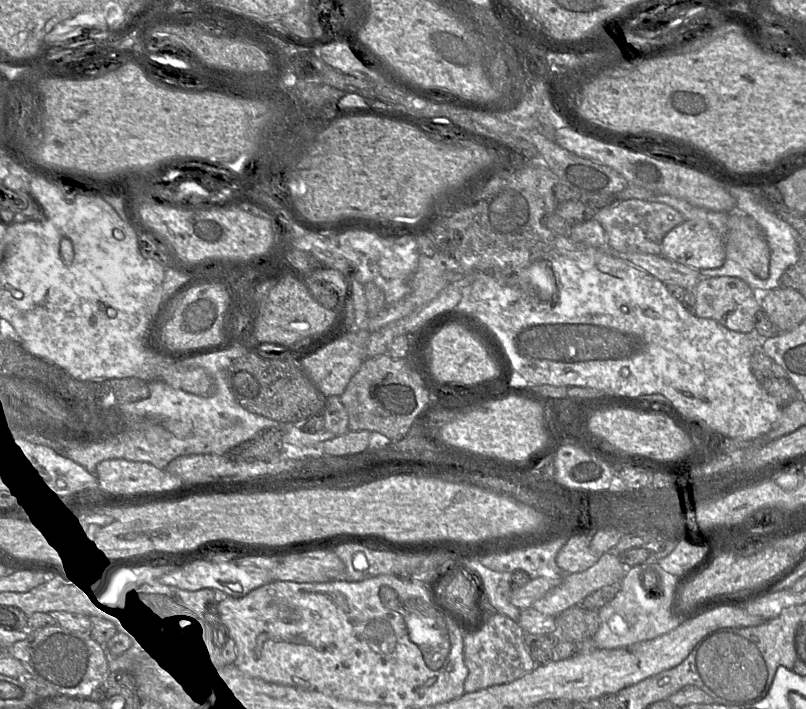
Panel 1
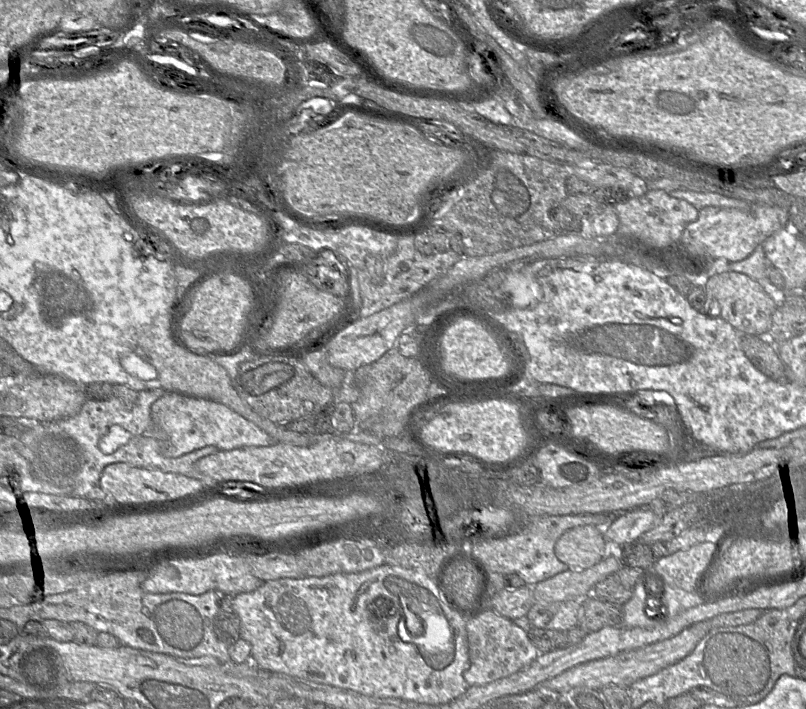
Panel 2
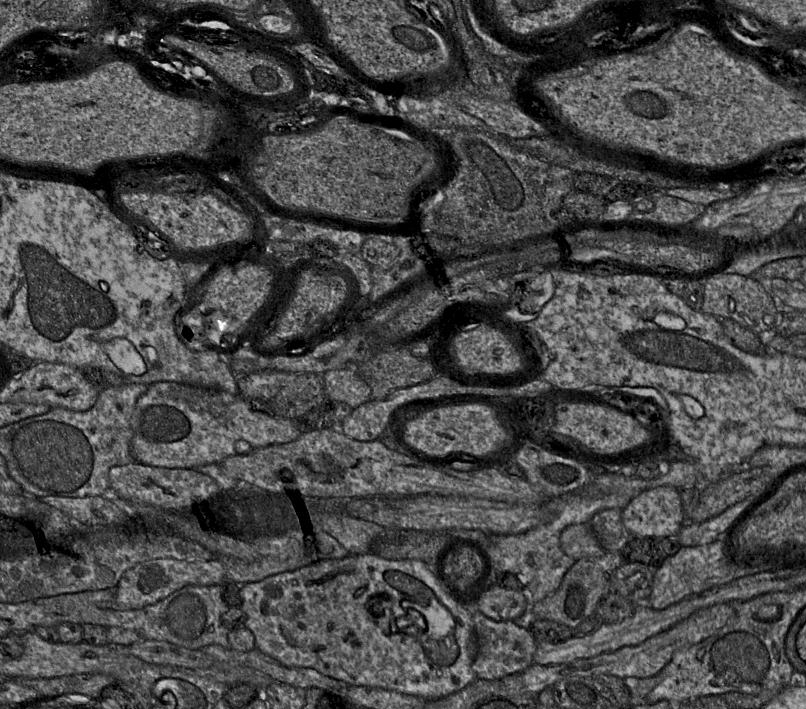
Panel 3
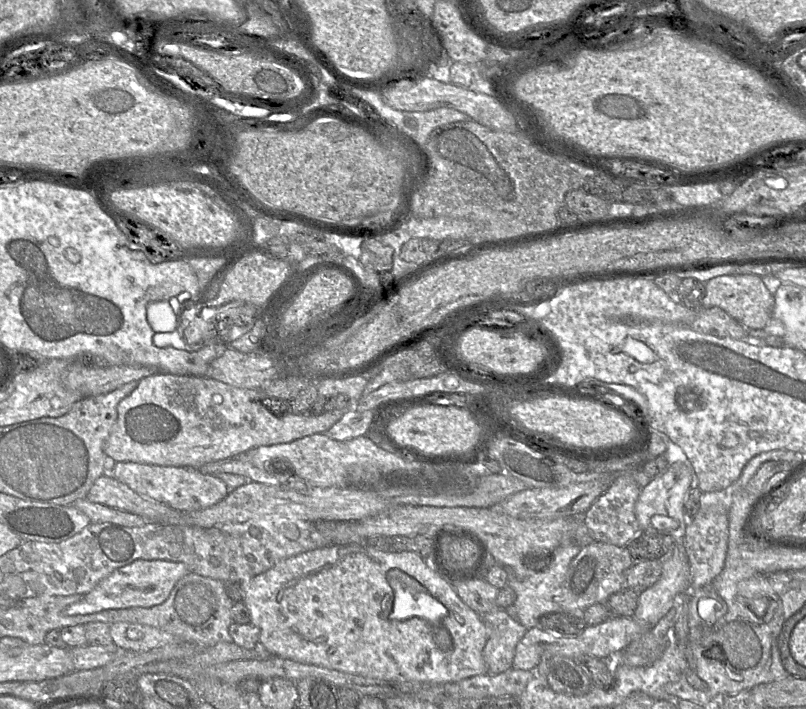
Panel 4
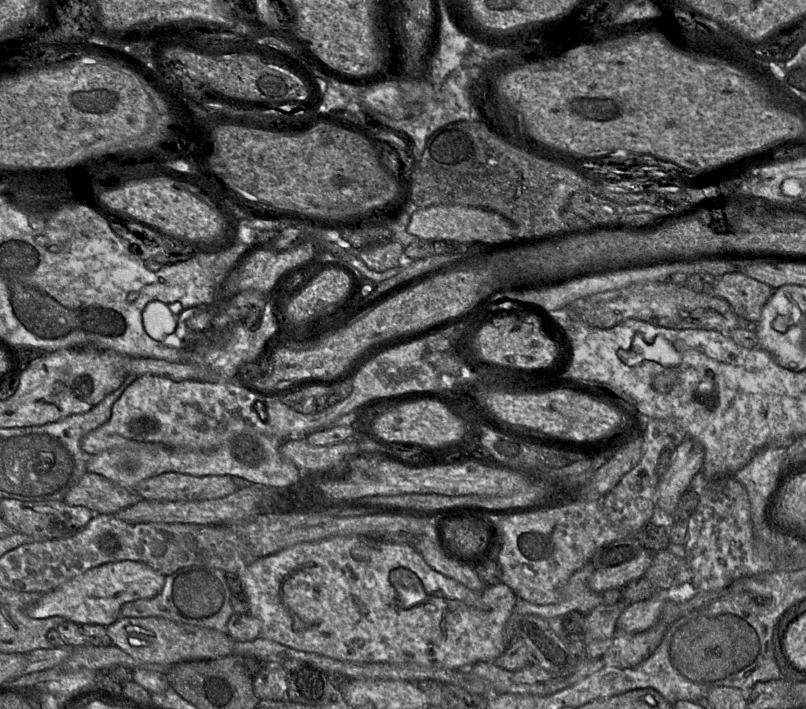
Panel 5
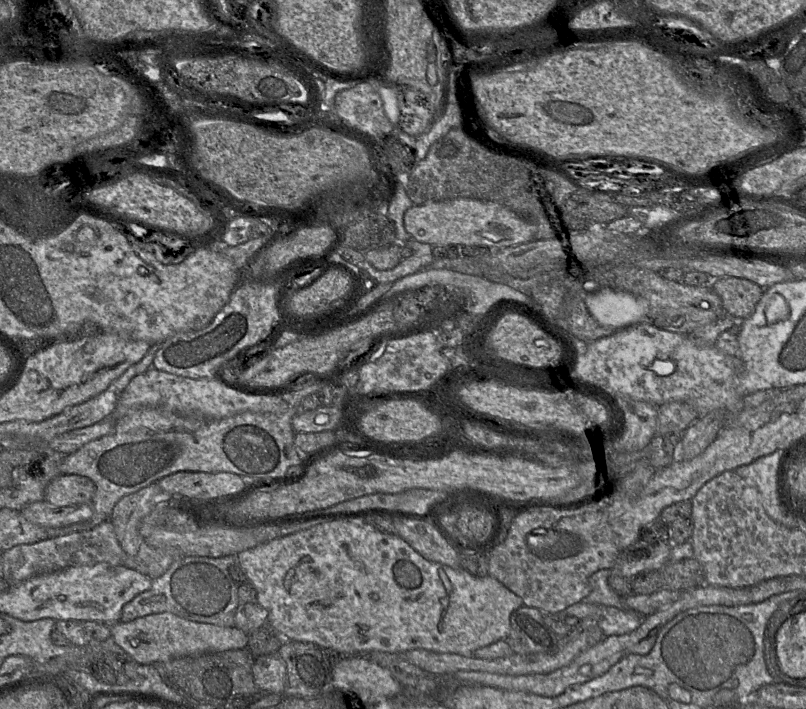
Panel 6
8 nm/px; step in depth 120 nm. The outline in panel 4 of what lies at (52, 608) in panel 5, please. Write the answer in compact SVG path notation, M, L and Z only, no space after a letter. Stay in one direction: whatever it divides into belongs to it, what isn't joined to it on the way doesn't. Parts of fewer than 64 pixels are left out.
M138 559L114 570L89 593L64 609L64 615L86 615L108 609L148 608L163 603L179 579L190 570L182 562Z

